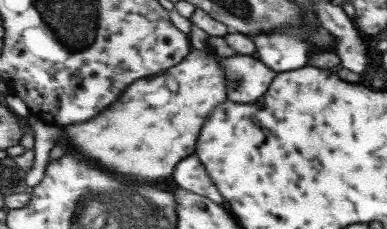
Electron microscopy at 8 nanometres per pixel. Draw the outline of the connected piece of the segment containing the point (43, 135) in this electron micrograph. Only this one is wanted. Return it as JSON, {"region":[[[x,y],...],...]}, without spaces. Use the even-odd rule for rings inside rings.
{"region":[[[31,114],[23,121],[24,126],[34,136],[34,144],[31,149],[34,153],[33,165],[26,172],[24,179],[27,186],[33,187],[41,181],[49,160],[49,149],[59,142],[62,137],[62,131],[60,131],[60,126],[45,125],[45,122],[37,121]]]}

